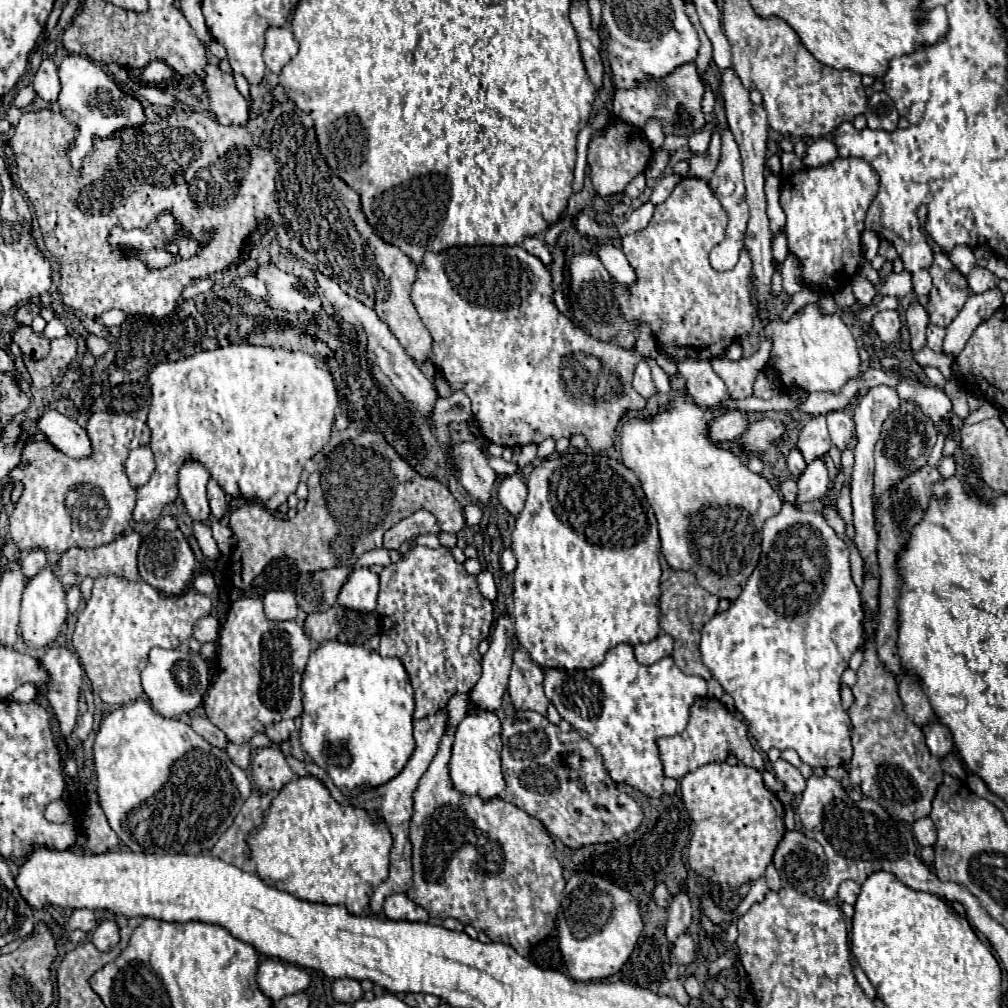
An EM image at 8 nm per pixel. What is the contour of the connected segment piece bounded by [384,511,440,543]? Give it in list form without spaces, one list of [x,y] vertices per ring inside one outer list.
[[[416,511],[414,515],[402,519],[398,525],[394,525],[384,533],[384,543],[408,541],[422,533],[440,533],[438,519],[430,511]]]

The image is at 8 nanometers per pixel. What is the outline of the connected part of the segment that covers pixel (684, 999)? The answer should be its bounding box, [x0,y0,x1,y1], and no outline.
[658,979,690,1003]

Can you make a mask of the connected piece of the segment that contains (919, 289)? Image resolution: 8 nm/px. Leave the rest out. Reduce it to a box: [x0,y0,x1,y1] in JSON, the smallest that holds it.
[912,269,932,295]

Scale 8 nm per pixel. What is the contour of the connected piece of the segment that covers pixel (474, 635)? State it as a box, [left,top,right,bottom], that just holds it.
[376,545,494,719]

